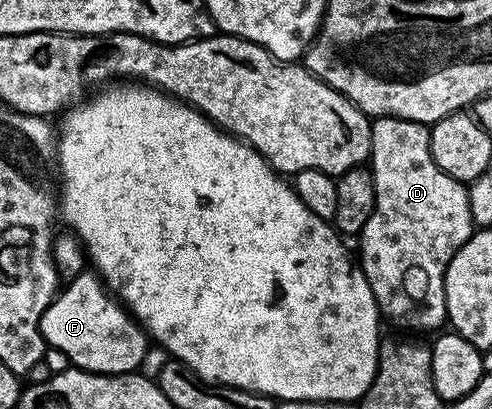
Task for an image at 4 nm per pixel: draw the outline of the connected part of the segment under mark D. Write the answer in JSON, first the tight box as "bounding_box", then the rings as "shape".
{"bounding_box":[356,116,476,333],"shape":[[[380,116],[370,124],[368,167],[374,173],[376,206],[372,210],[372,218],[368,218],[356,240],[357,259],[364,278],[376,298],[379,313],[385,319],[387,316],[398,328],[437,333],[447,323],[448,262],[452,262],[456,250],[460,250],[460,246],[464,246],[464,242],[468,242],[468,238],[476,231],[469,187],[463,181],[444,174],[444,170],[436,166],[430,149],[430,128],[427,125],[395,116]]]}

